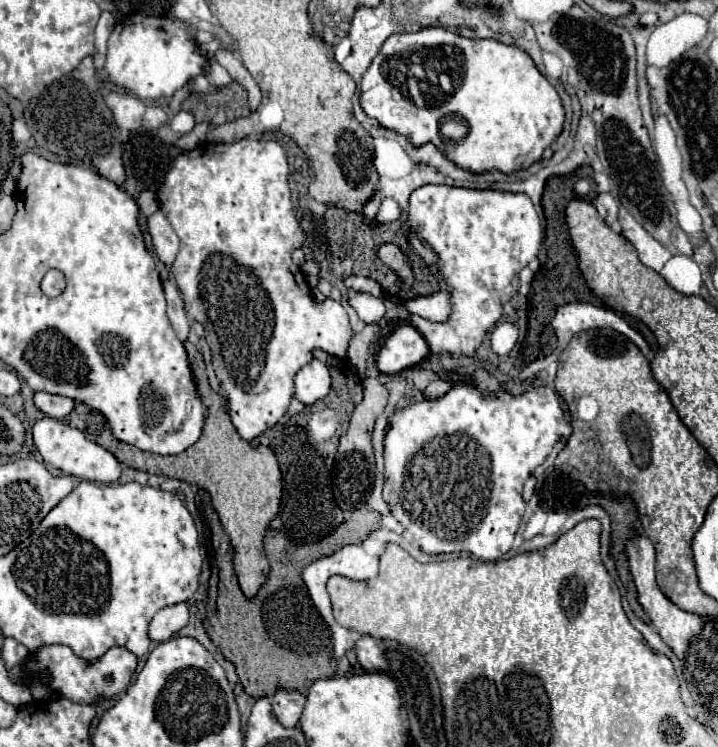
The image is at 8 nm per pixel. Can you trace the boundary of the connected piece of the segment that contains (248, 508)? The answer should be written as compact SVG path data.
M189 341L185 343L185 349L189 353L189 361L193 367L199 397L207 409L203 433L193 447L185 449L179 455L155 455L155 453L139 451L137 447L131 447L131 445L115 439L109 429L107 419L99 411L95 411L83 403L75 403L75 409L69 415L69 425L81 429L85 433L85 437L89 437L97 445L109 449L121 463L125 463L129 467L135 467L135 469L141 469L141 471L147 471L153 475L167 475L167 477L181 479L181 481L187 481L187 483L207 489L211 493L213 507L215 507L227 535L231 537L231 545L235 549L235 571L239 577L241 591L245 593L245 597L251 599L257 595L257 591L261 589L261 585L267 581L267 575L269 575L269 563L267 563L267 557L263 551L263 535L265 535L265 529L269 527L271 519L279 511L281 491L283 491L281 469L279 469L275 453L269 447L263 447L263 445L251 447L245 439L241 439L241 435L229 421L229 413L225 409L225 405L227 405L225 397L219 391L213 391L207 383L207 371L205 371L205 363L203 363L199 349Z

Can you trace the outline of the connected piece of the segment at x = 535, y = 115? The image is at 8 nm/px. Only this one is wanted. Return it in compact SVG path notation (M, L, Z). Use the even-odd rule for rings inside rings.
M425 27L415 33L395 33L389 37L365 71L359 101L365 115L381 127L407 137L413 147L435 143L449 161L475 175L487 171L511 175L531 167L559 137L565 123L559 93L537 71L525 51L497 39L467 39L441 27Z

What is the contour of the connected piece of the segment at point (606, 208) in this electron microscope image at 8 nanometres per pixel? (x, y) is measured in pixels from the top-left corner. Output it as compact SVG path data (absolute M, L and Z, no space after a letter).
M599 193L595 199L593 199L593 205L595 209L599 211L599 215L603 217L603 221L607 225L613 225L615 219L617 219L617 201L613 199L613 195L609 193Z

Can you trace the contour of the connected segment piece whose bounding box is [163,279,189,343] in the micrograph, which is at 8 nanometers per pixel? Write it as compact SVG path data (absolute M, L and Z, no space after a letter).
M165 279L163 281L163 289L165 289L165 297L167 297L167 317L177 333L177 337L185 343L187 341L187 335L189 335L189 319L187 319L187 313L183 309L183 299L179 295L179 289L173 281Z

